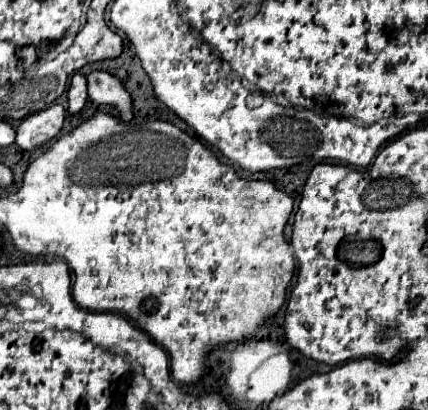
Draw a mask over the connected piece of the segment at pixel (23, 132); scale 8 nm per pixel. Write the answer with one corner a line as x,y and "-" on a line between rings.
55,103
43,111
37,111
25,117
17,127
17,145
21,149
35,149
49,143
53,137
59,135
65,119
63,105

